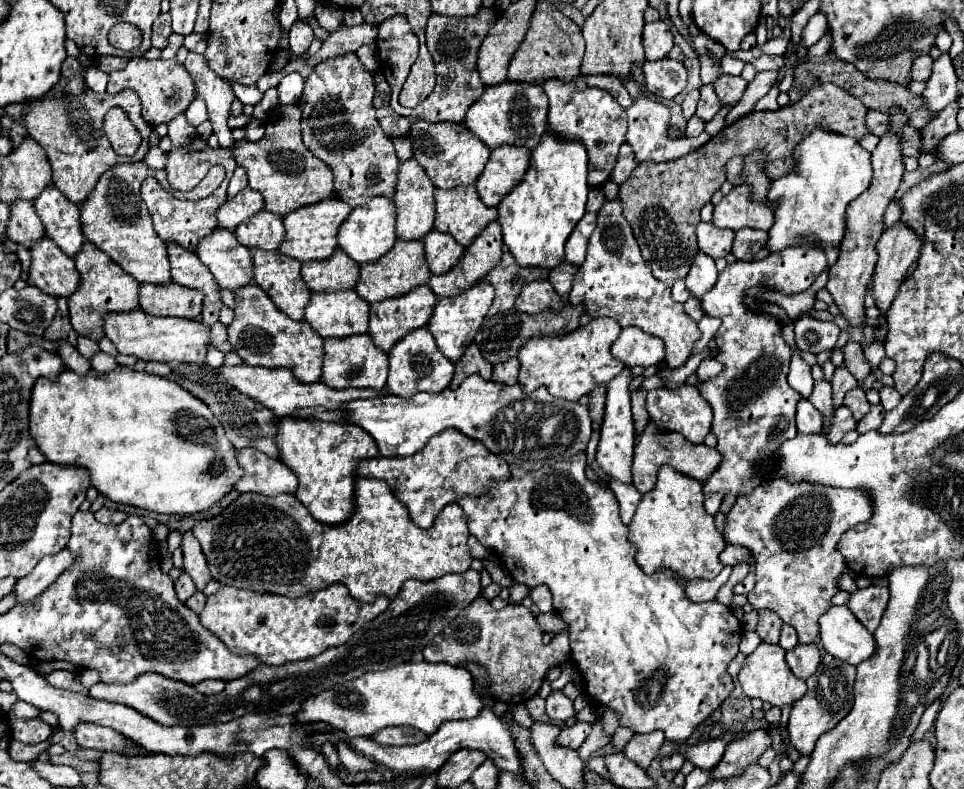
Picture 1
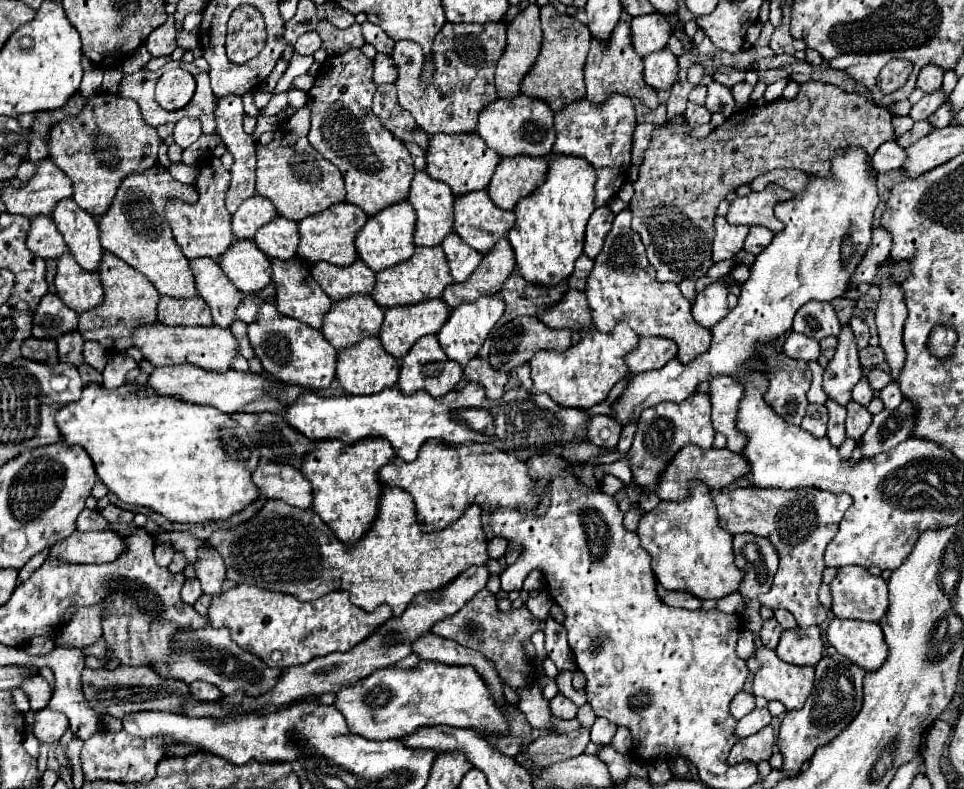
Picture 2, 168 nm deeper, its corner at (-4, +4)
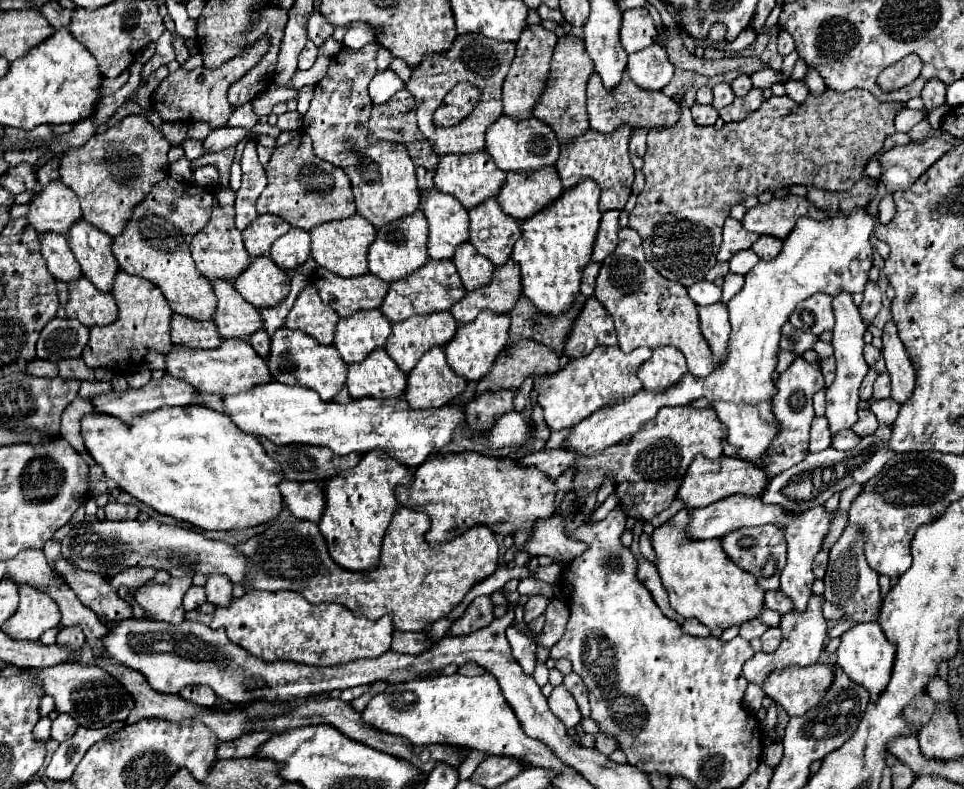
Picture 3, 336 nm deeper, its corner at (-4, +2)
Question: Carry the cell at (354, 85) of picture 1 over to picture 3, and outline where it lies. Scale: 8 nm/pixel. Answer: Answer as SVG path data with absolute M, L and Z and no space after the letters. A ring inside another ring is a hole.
M375 43L359 51L343 47L335 57L331 57L329 71L315 85L311 107L303 115L303 131L311 135L317 157L341 167L347 173L353 187L357 213L375 227L381 227L417 211L419 187L415 181L415 165L405 145L391 141L371 143L369 113L373 101L367 93L367 85L377 73L375 49Z

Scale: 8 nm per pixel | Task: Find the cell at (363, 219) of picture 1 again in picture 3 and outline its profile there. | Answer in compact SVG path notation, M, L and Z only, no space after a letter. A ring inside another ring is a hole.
M417 209L415 213L411 213L407 217L393 221L389 225L379 227L377 237L371 243L369 253L367 253L369 271L387 283L403 279L403 277L411 275L413 271L417 271L429 259L429 255L425 253L425 233L427 233L427 225L425 225L425 217L421 217L421 209Z

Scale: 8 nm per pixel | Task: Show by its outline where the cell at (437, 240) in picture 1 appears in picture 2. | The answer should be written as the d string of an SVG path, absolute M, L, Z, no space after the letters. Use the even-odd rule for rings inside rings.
M451 233L443 239L441 243L445 257L449 261L449 269L451 275L457 283L463 283L465 279L469 279L469 275L477 269L477 265L481 263L483 255L473 251L457 233Z

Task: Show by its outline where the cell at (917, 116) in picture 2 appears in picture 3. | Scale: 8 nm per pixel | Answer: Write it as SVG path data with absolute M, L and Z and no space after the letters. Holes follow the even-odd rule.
M905 107L905 109L895 117L895 129L897 129L897 131L911 131L921 119L925 119L925 111Z

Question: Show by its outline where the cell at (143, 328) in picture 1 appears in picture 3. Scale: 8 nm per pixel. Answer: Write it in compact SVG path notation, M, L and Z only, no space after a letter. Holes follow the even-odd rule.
M223 339L215 349L191 349L187 345L171 345L165 353L165 371L177 379L191 383L201 393L233 395L245 391L257 383L271 381L271 373L261 357L253 353L253 347L243 339Z

